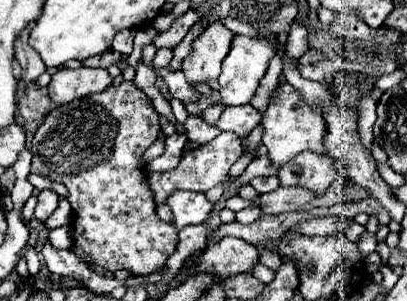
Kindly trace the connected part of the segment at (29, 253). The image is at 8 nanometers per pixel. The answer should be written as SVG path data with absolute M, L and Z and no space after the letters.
M28 245L24 250L24 257L26 259L30 275L36 276L40 270L41 262L35 248Z

